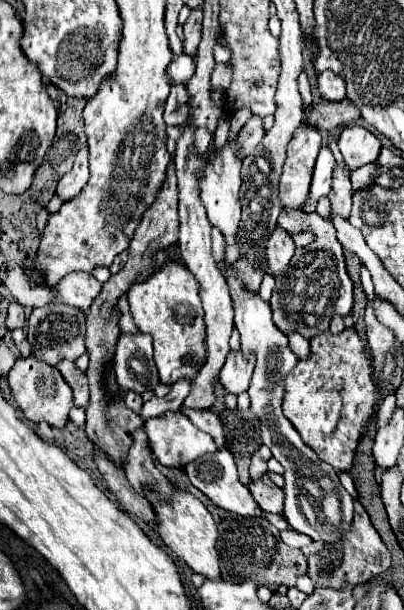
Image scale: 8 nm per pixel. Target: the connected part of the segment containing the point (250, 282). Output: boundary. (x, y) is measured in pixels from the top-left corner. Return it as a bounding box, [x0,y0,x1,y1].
[231,259,263,293]

